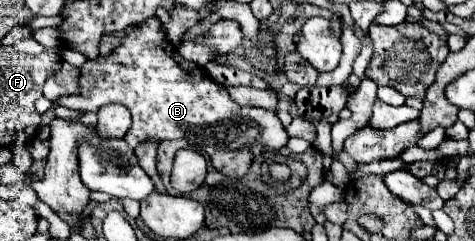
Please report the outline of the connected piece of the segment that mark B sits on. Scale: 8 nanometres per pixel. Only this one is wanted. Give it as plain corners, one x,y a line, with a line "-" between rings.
150,18
148,22
132,28
126,36
120,38
120,46
112,54
88,60
82,66
80,86
80,96
63,96
58,100
58,105
73,110
97,112
101,106
118,102
132,112
132,126
124,136
130,148
136,148
140,142
146,142
150,138
156,138
158,142
184,138
204,150
212,158
214,168
230,178
242,178
256,156
260,156
264,150
280,150
288,142
288,134
276,112
238,106
230,98
228,90
212,80
204,68
188,62
186,58
182,58
182,54
178,54
178,50
168,42
166,34
162,32
162,24
158,18

